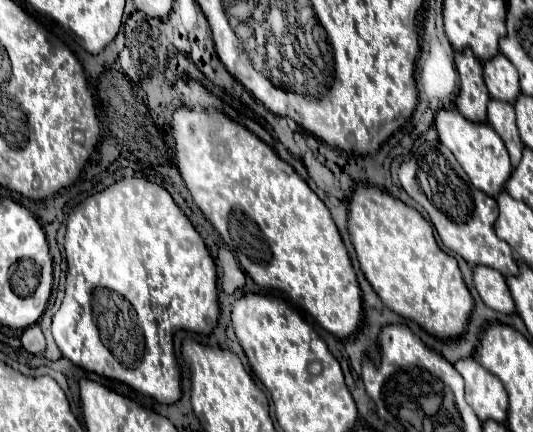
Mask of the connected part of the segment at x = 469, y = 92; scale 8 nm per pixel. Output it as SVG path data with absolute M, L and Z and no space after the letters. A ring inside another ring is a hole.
M471 50L455 52L455 66L461 76L461 90L455 100L457 110L473 122L487 120L487 102L491 100L483 82L483 66Z

